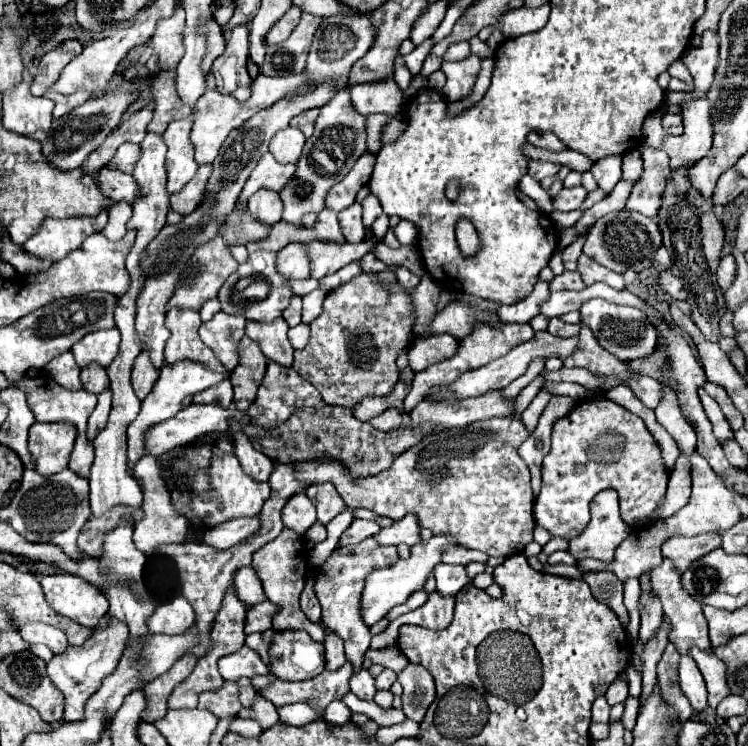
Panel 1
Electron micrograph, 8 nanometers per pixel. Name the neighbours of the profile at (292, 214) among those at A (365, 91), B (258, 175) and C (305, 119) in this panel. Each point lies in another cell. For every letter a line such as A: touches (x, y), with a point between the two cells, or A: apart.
A: touches (352, 104)
B: touches (291, 178)
C: touches (314, 124)

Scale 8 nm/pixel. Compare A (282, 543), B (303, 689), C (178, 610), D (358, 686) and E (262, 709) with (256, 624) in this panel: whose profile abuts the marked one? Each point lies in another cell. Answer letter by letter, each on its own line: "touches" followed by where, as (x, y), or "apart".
A: touches (275, 613)
B: apart
C: apart
D: apart
E: apart

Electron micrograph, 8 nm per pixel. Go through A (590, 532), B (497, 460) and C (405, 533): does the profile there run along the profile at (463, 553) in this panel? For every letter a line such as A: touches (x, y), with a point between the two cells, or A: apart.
A: apart
B: touches (473, 549)
C: apart

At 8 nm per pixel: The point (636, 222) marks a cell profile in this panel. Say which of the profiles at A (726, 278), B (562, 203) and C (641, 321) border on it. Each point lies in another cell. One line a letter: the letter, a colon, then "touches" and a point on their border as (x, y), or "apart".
A: apart
B: apart
C: apart

